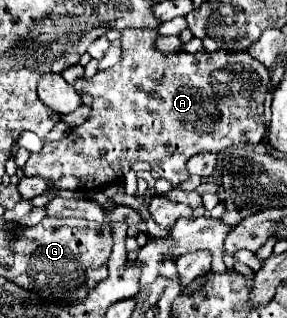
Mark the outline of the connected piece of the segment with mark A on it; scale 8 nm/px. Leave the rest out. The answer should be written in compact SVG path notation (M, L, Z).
M125 29L121 35L121 47L125 49L123 59L115 67L99 71L93 77L79 77L73 83L77 93L93 97L91 115L83 125L73 127L63 139L47 141L39 153L33 153L25 163L27 177L39 175L55 189L95 191L123 179L131 169L131 163L147 161L159 177L167 179L171 185L179 185L189 179L185 167L189 157L203 151L221 153L239 143L257 145L265 139L267 127L263 119L263 101L265 93L271 91L271 77L263 63L253 61L249 53L231 51L177 51L163 55L153 45L155 37L157 31Z

